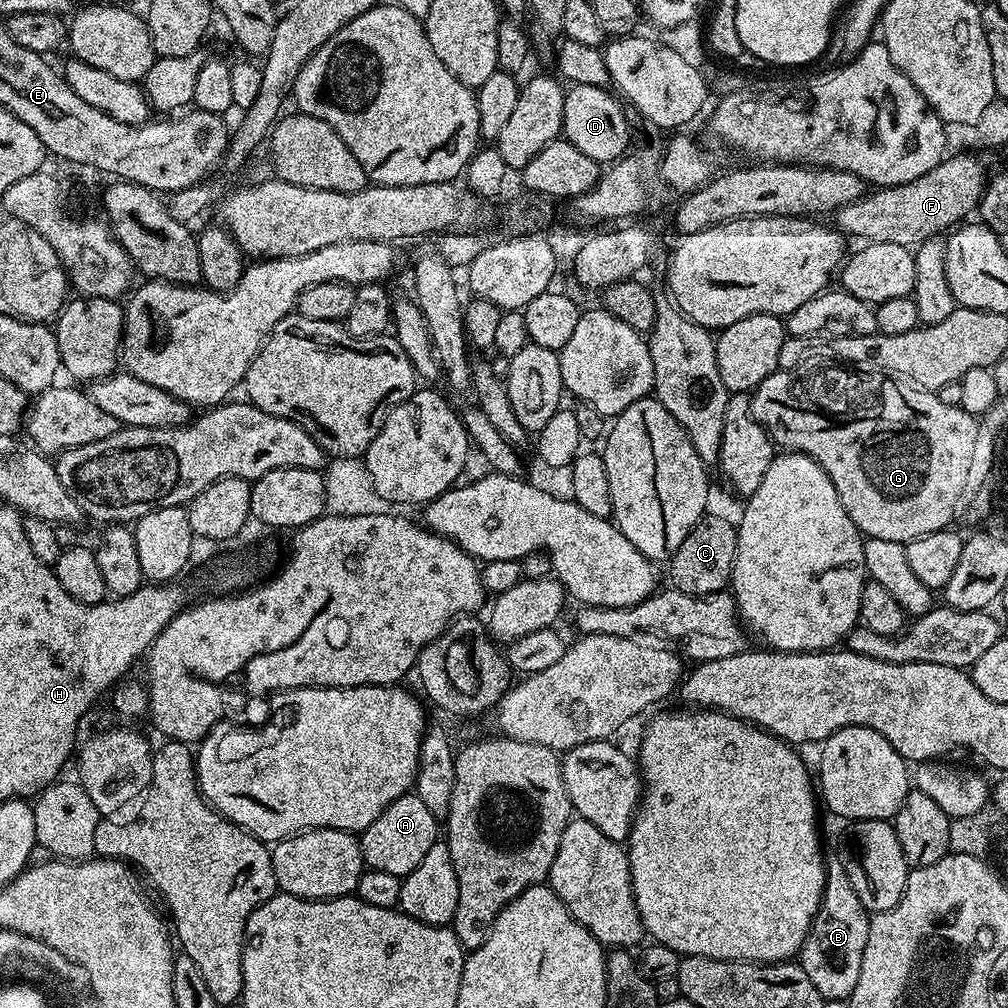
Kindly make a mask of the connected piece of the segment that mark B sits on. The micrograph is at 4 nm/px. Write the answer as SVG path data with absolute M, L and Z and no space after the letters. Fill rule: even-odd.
M836 858L833 864L831 861L827 865L822 902L818 906L818 914L812 918L812 925L806 934L806 942L800 947L798 953L800 968L806 970L806 978L814 982L818 994L825 1000L847 1000L852 995L854 986L858 986L858 974L862 974L862 954L866 954L869 919L870 913L862 906L854 890L854 882L850 882L846 874L843 859Z

